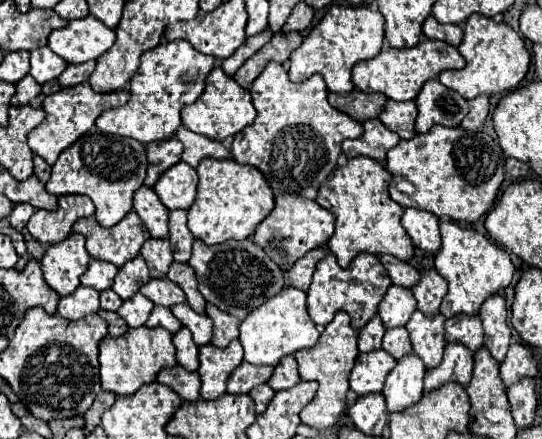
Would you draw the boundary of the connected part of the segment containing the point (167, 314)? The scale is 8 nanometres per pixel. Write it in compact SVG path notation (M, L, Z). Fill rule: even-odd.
M154 307L146 325L148 327L164 327L170 333L176 333L182 327L182 323L172 315L172 311L168 307Z

